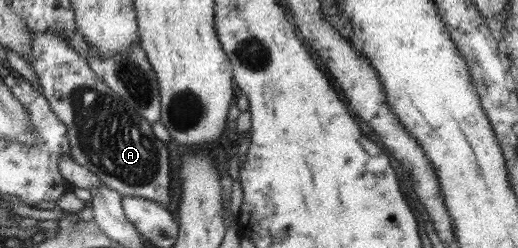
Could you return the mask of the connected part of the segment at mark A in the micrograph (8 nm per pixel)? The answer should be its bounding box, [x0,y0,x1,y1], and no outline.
[28,31,171,207]

